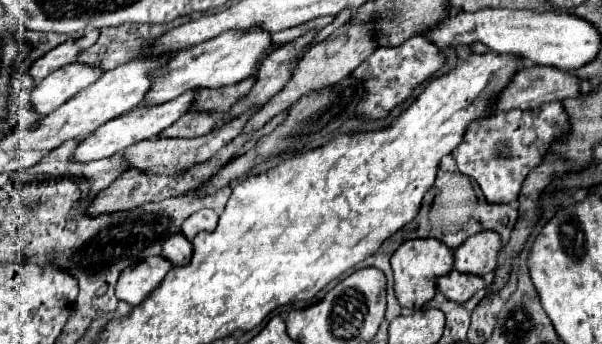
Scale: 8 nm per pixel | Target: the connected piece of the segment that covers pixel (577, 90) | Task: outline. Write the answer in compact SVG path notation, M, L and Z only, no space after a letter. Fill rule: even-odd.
M532 66L520 70L512 78L510 86L506 86L498 96L496 108L528 110L554 100L578 98L582 94L584 90L580 78L552 66Z

